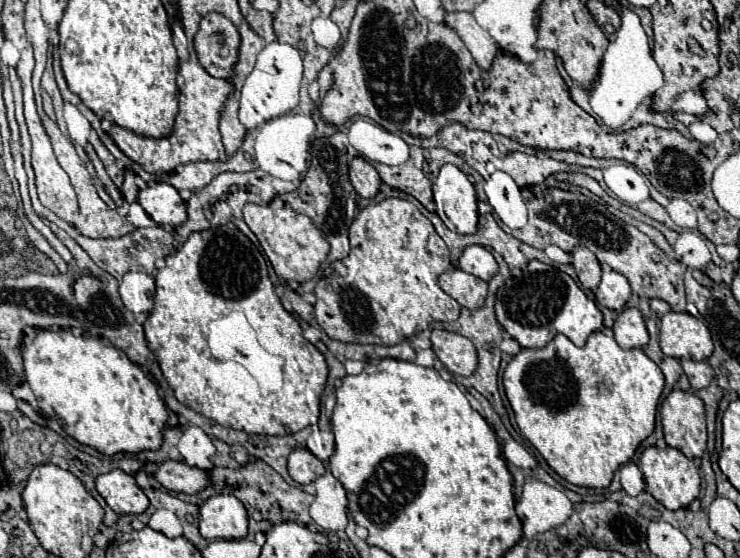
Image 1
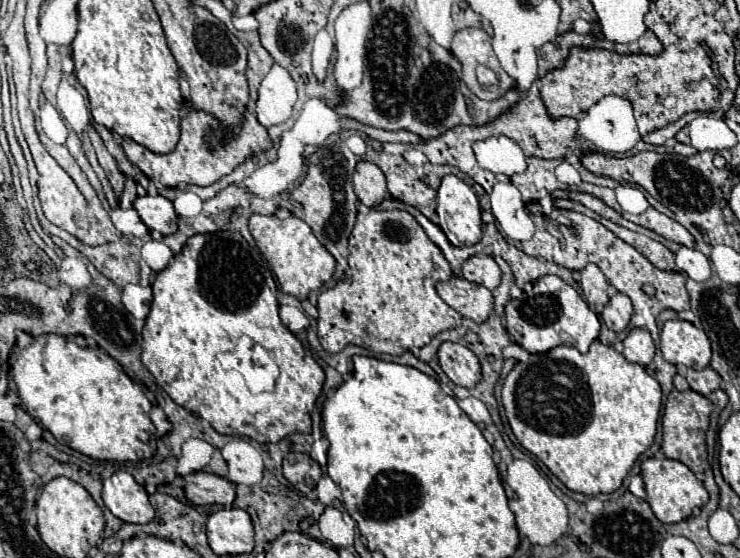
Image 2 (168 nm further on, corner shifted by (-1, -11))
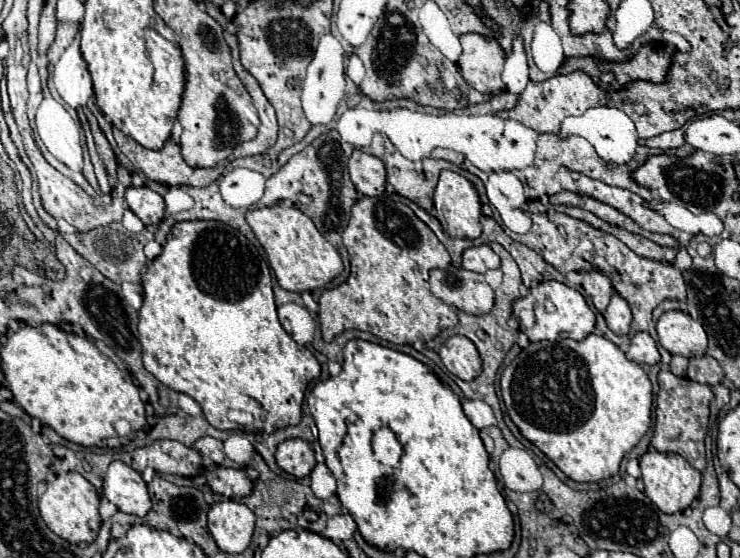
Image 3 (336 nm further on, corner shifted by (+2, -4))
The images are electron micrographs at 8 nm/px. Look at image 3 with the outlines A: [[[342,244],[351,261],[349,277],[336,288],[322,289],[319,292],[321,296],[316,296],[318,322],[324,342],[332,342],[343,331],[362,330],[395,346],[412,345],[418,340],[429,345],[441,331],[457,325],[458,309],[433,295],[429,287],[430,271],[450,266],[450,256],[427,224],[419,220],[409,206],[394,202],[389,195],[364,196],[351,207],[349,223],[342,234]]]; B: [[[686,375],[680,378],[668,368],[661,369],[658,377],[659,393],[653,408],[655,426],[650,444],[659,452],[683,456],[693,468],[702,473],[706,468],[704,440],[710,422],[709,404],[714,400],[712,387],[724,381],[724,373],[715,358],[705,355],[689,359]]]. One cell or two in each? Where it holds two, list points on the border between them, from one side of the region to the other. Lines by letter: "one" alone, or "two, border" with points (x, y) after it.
A: one
B: two, border (685, 377), (705, 383), (711, 387)

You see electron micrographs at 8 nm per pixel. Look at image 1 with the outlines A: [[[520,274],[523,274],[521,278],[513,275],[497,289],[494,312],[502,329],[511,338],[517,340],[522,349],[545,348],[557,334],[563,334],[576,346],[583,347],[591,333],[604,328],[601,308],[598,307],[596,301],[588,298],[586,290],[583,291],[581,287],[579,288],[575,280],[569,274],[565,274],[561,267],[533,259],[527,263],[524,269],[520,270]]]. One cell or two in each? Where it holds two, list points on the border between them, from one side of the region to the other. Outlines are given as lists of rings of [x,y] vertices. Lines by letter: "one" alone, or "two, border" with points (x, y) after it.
A: one

